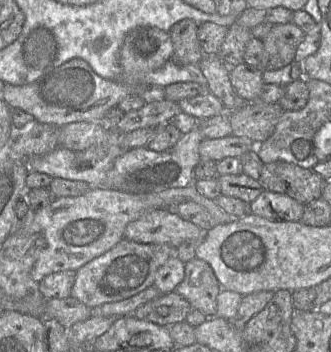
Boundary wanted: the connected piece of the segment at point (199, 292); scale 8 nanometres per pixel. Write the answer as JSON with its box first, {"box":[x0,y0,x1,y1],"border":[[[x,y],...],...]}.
{"box":[175,258,222,318],"border":[[[194,258],[186,262],[184,279],[175,291],[184,297],[193,309],[199,310],[207,318],[212,318],[217,315],[217,297],[222,291],[222,287],[213,269],[205,261]]]}

